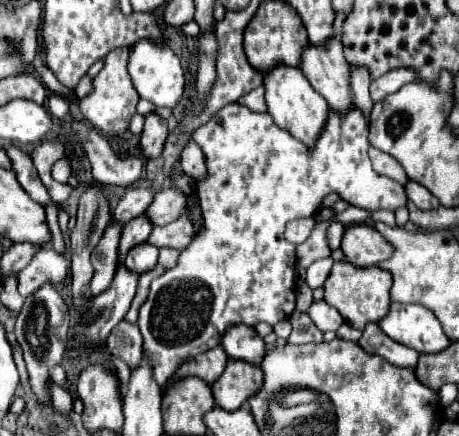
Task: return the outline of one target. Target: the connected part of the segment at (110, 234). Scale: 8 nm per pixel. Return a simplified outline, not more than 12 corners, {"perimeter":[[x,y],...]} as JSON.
{"perimeter":[[110,220],[92,252],[92,294],[110,288],[122,224]]}

